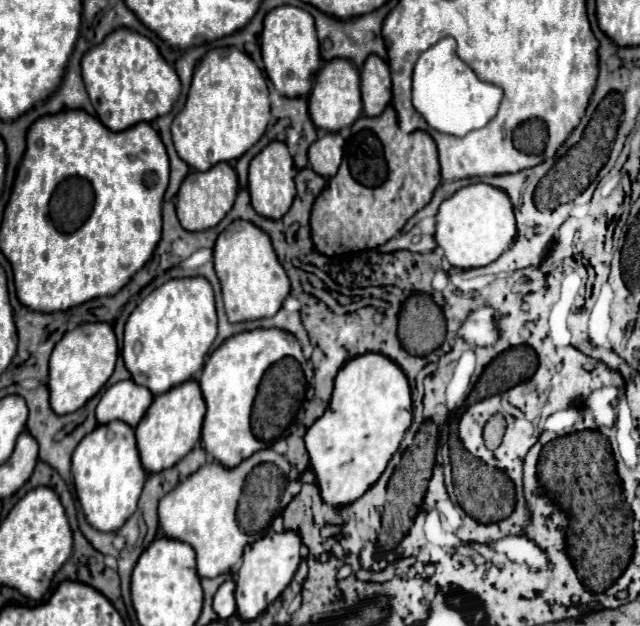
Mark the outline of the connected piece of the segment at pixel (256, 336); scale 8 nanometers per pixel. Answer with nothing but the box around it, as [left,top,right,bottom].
[200,329,307,469]

